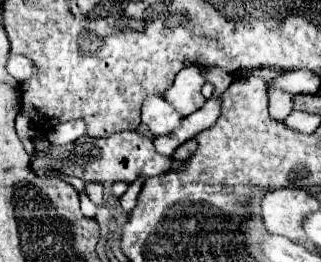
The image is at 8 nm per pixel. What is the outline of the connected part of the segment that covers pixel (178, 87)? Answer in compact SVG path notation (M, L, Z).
M194 65L194 67L184 67L178 75L176 75L178 81L172 83L172 87L164 93L164 99L176 107L176 111L180 111L184 117L198 111L206 99L202 97L200 89L204 85L204 79L202 79L202 73L200 69Z

